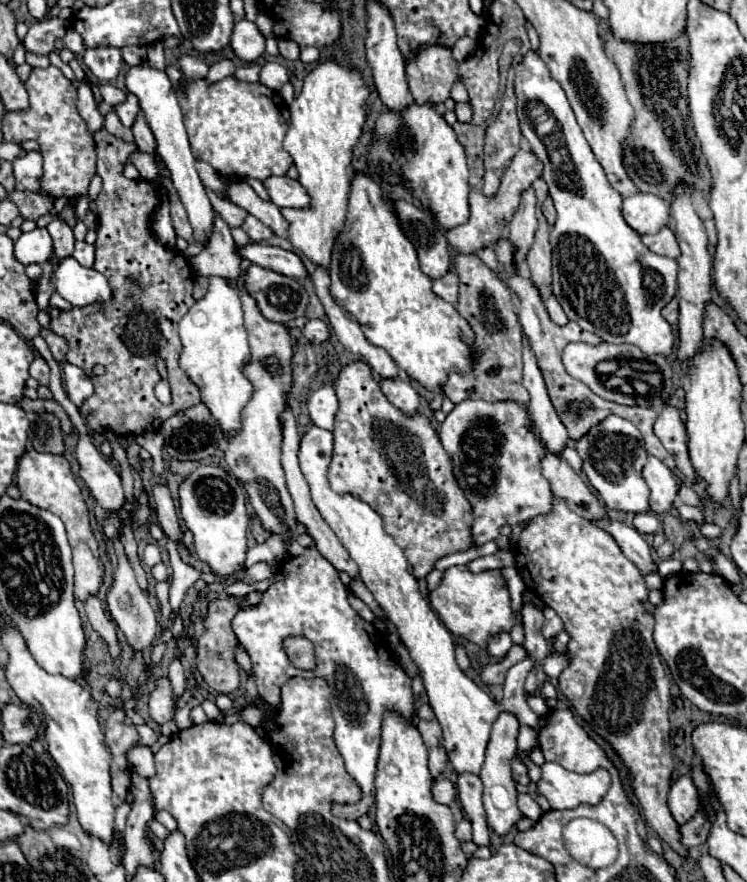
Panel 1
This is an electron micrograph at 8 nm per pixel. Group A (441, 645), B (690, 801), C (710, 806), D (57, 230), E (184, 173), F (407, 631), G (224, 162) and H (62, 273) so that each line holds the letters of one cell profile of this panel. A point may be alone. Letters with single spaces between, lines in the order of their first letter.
A F
B
C
D
E
G
H

